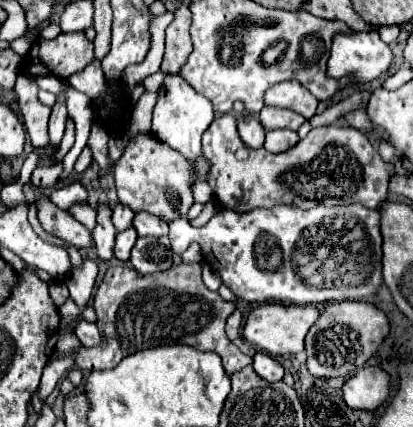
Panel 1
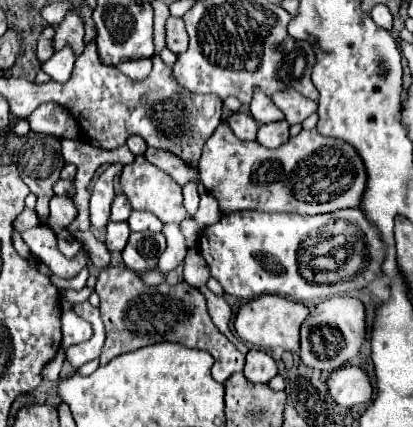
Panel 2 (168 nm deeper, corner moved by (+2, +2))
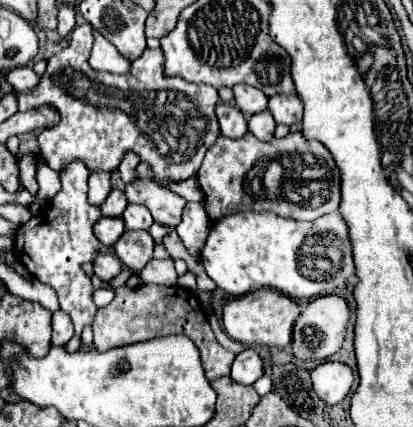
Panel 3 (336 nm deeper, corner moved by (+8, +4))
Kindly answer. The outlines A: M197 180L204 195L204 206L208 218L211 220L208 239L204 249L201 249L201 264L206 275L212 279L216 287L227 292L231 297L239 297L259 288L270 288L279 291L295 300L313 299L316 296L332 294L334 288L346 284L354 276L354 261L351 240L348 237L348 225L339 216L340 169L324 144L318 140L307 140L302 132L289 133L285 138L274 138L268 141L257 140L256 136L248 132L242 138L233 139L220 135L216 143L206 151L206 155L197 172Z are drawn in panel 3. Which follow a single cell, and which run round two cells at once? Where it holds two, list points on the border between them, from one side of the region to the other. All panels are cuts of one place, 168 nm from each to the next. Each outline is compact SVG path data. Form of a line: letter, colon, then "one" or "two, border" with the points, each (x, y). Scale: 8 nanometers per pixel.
A: two, border (338, 211), (304, 221), (277, 215), (271, 211), (247, 210), (233, 212), (212, 222)

